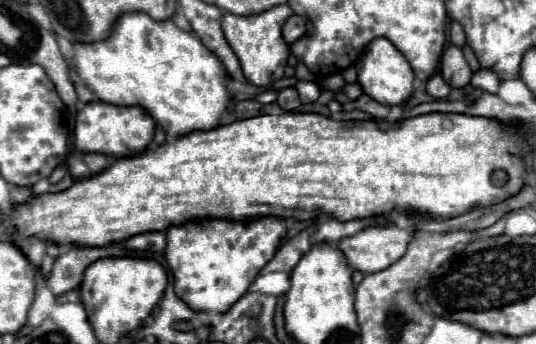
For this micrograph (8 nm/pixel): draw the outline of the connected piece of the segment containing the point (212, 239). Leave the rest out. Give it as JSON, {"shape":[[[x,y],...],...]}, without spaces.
{"shape":[[[276,217],[250,221],[206,219],[202,223],[170,227],[166,231],[166,263],[174,275],[176,295],[194,311],[226,313],[274,257],[284,235],[286,223]]]}

